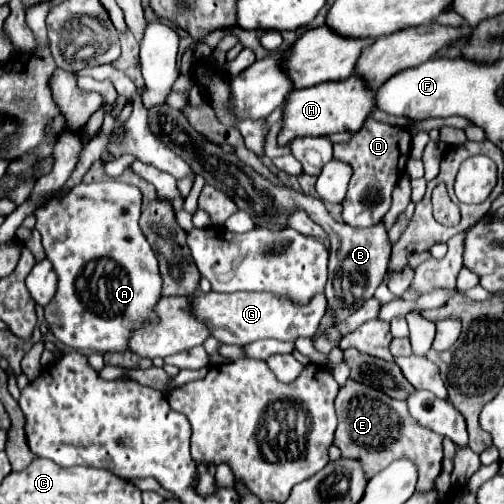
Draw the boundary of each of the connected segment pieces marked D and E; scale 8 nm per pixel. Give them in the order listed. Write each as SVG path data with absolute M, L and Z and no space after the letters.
M368 118L364 126L352 136L350 142L334 144L334 158L344 160L352 166L354 174L348 184L348 192L342 200L342 220L352 228L366 228L378 224L390 208L392 188L404 174L404 166L410 158L412 136L406 128L388 126Z
M348 380L336 396L336 416L338 430L334 446L340 448L344 458L358 460L362 472L368 478L376 476L382 468L386 468L386 464L400 458L408 458L418 468L416 490L434 490L434 482L442 472L442 436L416 424L416 420L408 416L408 408L402 400L394 400L390 396L384 396L380 390Z

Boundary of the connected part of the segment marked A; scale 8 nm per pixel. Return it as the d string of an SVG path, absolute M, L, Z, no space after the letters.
M106 180L78 184L66 196L52 196L34 210L36 230L42 236L46 258L54 264L58 274L58 290L50 304L44 306L44 316L52 334L62 344L76 350L96 350L102 354L126 352L132 330L140 328L146 318L156 322L152 308L156 300L160 300L162 284L156 254L138 226L141 207L142 192L136 186L120 180Z

